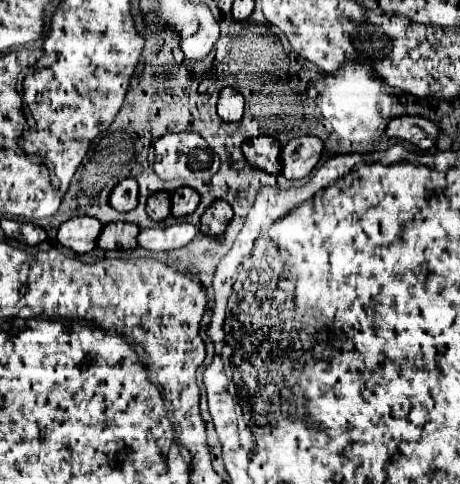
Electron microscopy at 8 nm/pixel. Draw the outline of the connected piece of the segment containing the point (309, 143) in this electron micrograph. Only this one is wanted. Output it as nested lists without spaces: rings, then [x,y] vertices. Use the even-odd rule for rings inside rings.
[[[317,136],[293,138],[281,150],[281,172],[287,180],[305,178],[319,162],[323,150],[323,142]]]

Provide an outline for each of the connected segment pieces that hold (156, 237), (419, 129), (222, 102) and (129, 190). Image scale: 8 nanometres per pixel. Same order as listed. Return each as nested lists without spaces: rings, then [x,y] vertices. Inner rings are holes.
[[[173,224],[167,228],[147,228],[137,236],[139,246],[151,252],[167,252],[175,248],[187,246],[197,236],[197,228],[193,224]]]
[[[399,116],[391,120],[387,126],[389,138],[403,138],[419,146],[421,150],[429,150],[437,134],[439,134],[439,128],[421,116]]]
[[[223,88],[217,102],[217,114],[223,122],[239,122],[243,118],[243,96],[235,88]]]
[[[127,178],[127,180],[121,180],[111,198],[109,198],[111,206],[117,210],[117,212],[129,212],[137,206],[137,182],[133,178]]]

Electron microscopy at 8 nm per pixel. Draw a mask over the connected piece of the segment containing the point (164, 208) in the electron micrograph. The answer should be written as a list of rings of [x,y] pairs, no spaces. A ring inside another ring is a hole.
[[[155,192],[147,200],[147,214],[155,222],[163,222],[167,216],[171,216],[171,194],[169,192]]]

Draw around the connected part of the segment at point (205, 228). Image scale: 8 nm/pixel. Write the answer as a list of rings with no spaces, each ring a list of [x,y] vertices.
[[[217,200],[201,216],[201,228],[199,230],[205,236],[221,236],[225,232],[225,228],[229,226],[231,218],[233,218],[233,210],[231,210],[229,202]]]

